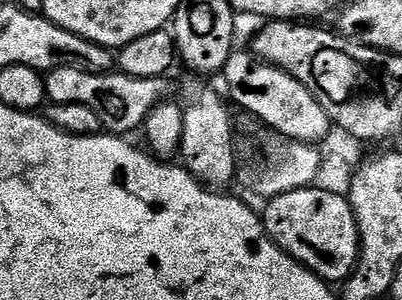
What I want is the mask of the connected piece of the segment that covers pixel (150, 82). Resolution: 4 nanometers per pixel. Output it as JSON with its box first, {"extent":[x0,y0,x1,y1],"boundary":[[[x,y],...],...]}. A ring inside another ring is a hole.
{"extent":[45,66,170,136],"boundary":[[[62,66],[45,75],[46,96],[55,106],[80,104],[92,108],[100,116],[103,131],[114,136],[130,136],[134,129],[145,123],[146,117],[157,108],[159,102],[169,99],[170,86],[166,78],[129,78],[121,72],[89,74],[71,66]]]}

